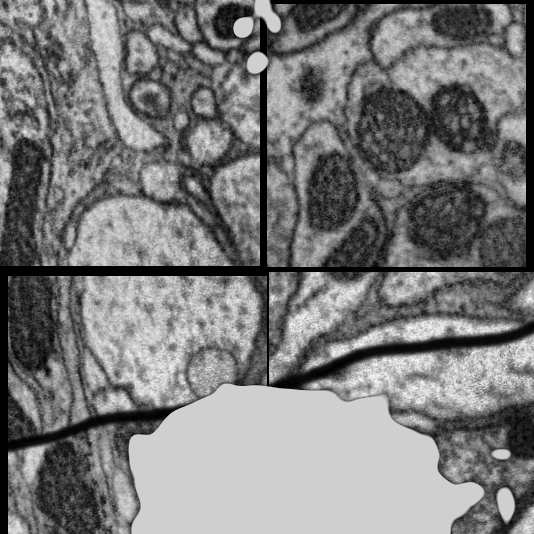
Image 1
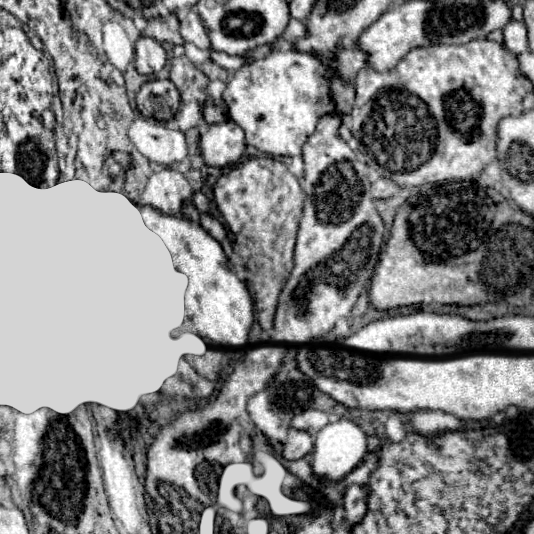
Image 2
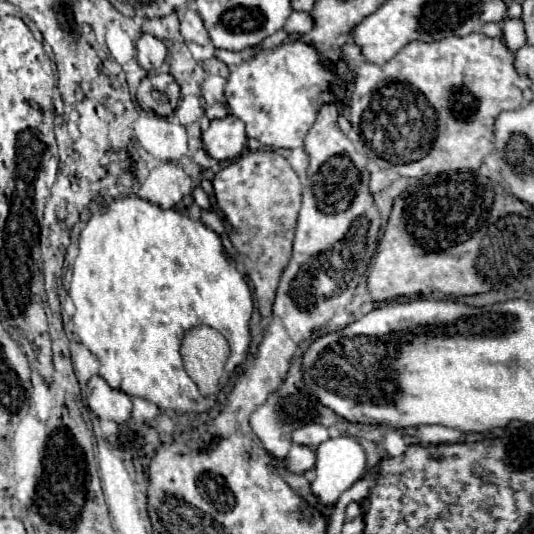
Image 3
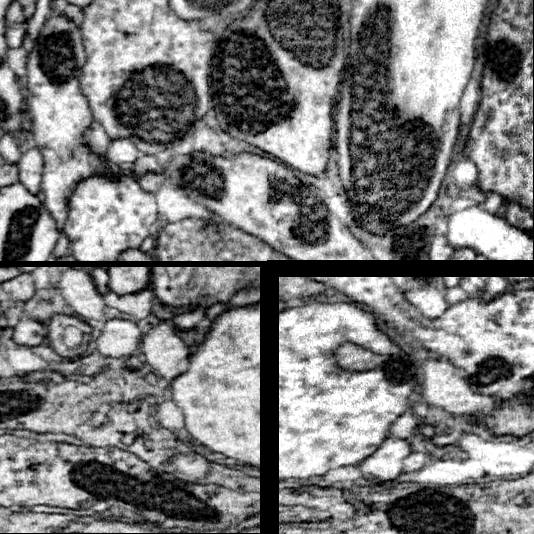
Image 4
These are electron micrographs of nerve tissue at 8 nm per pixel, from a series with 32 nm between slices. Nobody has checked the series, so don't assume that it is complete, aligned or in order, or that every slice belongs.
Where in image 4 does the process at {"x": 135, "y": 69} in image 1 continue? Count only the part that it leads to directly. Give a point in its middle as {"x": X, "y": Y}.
{"x": 30, "y": 332}

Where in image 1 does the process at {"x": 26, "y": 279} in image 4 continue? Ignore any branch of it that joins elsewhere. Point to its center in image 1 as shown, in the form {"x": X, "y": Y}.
{"x": 186, "y": 21}

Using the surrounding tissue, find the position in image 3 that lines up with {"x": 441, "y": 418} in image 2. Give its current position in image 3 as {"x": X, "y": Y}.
{"x": 441, "y": 431}

